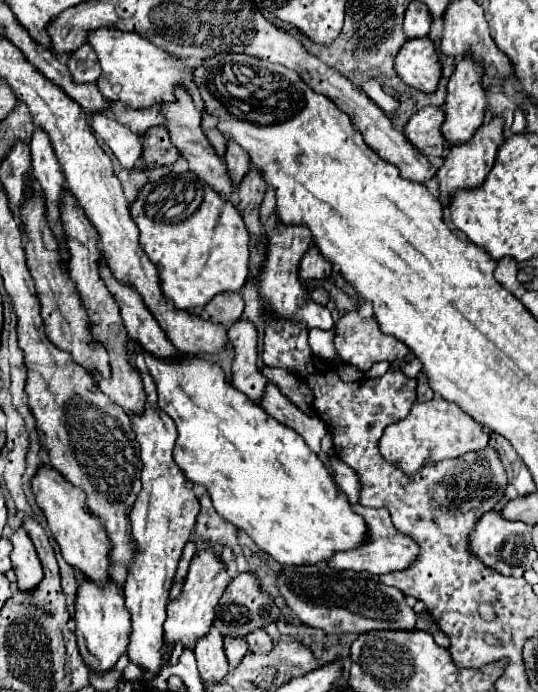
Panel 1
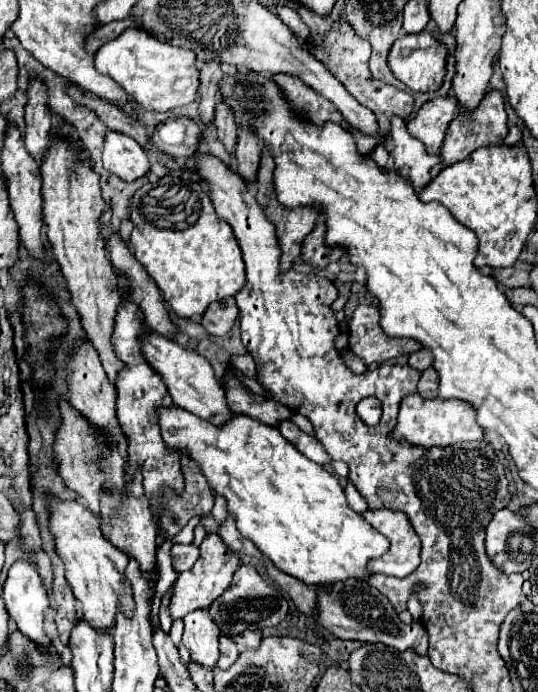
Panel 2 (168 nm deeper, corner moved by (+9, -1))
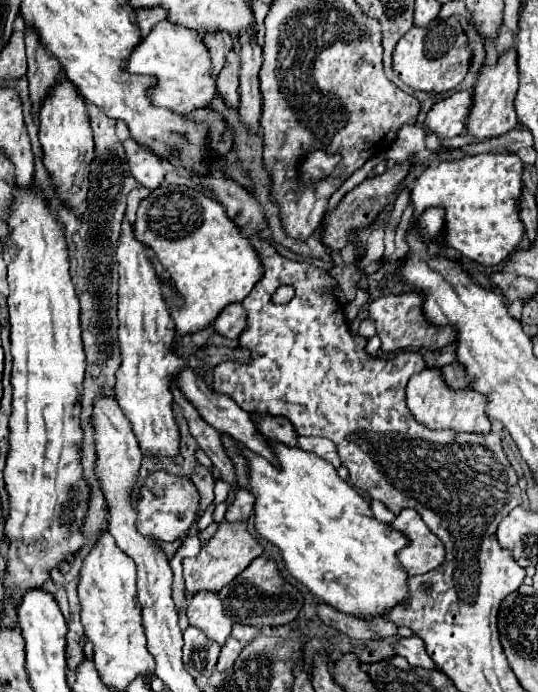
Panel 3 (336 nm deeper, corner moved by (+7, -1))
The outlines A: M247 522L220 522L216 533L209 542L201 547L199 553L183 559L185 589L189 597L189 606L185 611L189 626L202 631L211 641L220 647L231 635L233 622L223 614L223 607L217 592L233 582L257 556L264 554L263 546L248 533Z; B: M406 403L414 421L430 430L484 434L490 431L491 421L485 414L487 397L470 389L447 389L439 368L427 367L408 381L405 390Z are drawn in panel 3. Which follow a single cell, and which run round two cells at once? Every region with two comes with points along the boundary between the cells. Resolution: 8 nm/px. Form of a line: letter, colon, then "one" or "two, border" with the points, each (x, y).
A: two, border (216, 593), (202, 590), (189, 597)
B: one

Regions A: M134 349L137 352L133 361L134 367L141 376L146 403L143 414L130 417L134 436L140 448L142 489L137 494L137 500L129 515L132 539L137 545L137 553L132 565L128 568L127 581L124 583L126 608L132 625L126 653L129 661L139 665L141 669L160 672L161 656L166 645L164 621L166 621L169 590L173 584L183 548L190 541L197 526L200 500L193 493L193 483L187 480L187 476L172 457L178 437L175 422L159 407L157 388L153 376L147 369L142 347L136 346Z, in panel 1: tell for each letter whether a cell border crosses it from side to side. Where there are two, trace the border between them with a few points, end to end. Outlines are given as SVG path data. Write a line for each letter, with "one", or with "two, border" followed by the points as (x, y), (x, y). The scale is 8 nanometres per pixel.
A: one

